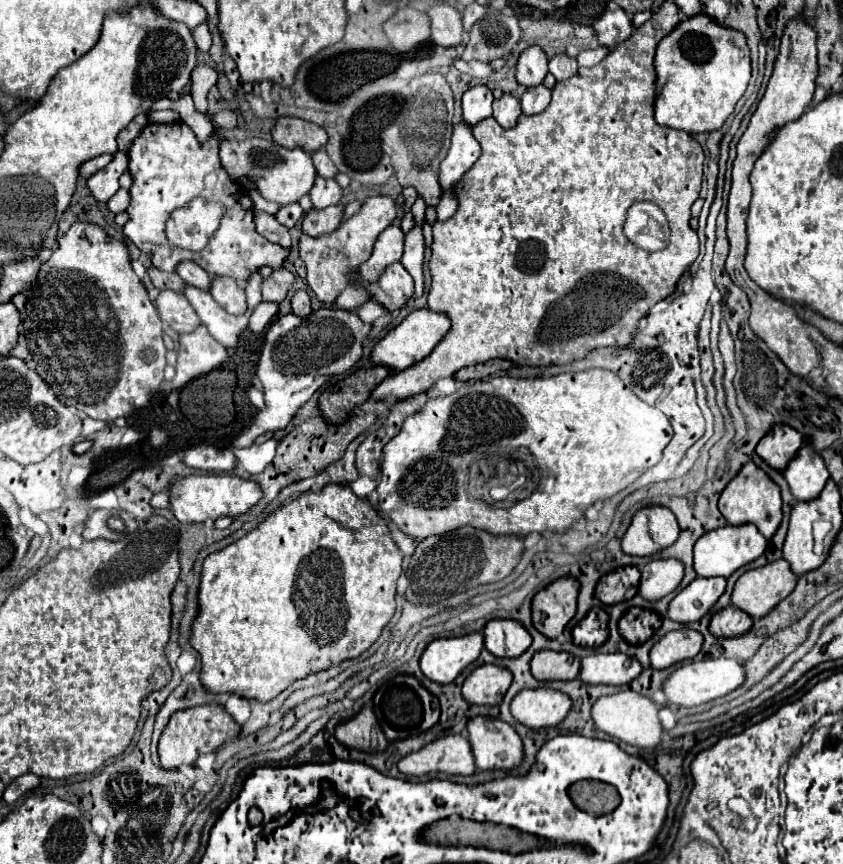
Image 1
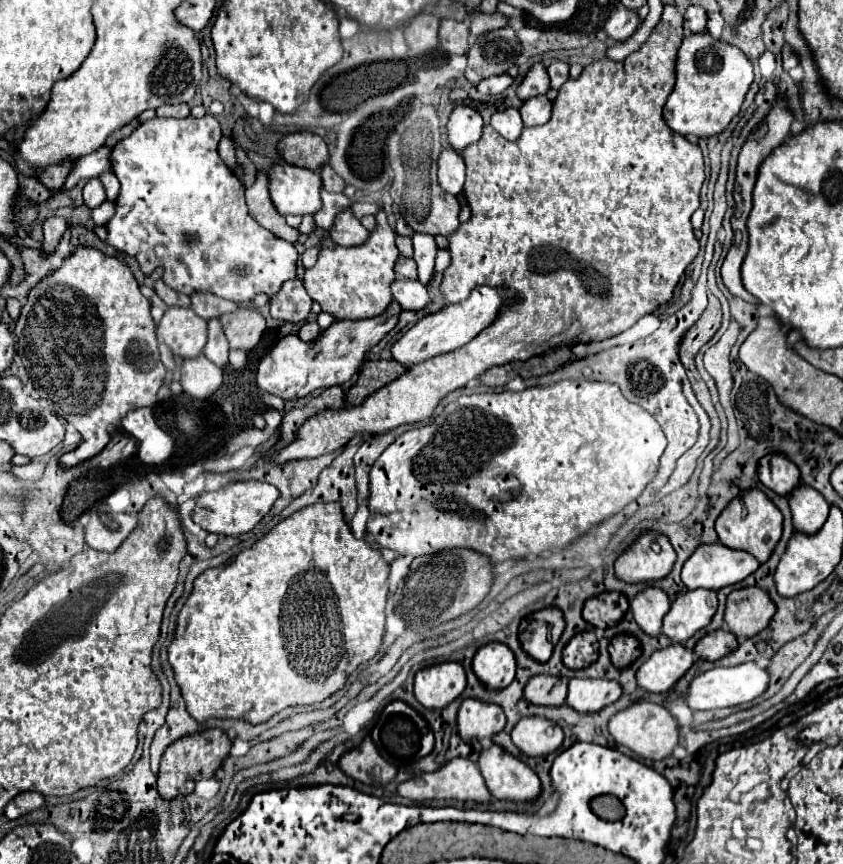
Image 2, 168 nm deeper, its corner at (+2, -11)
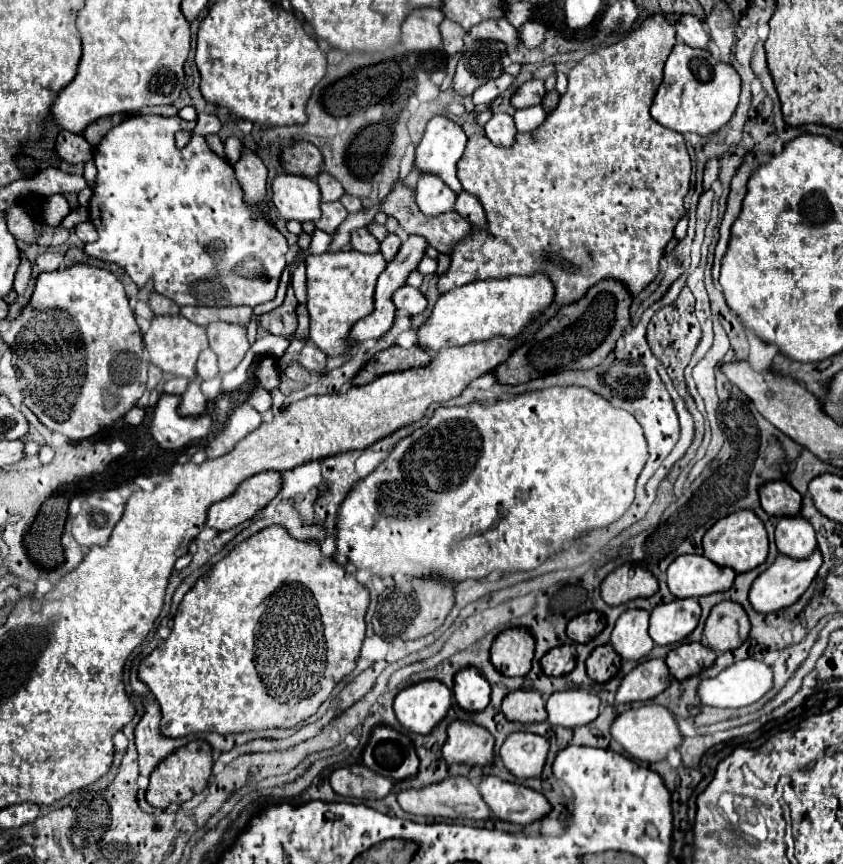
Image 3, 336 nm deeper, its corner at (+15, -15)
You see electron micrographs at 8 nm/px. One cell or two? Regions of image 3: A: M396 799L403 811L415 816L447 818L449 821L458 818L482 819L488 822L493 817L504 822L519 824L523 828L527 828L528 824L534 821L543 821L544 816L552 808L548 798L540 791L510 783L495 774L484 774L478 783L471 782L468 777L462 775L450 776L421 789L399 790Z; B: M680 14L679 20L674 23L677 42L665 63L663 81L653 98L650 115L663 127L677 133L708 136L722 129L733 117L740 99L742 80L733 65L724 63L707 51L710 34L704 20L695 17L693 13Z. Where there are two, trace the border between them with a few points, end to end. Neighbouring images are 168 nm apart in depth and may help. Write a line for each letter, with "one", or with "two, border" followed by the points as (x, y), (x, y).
A: two, border (477, 783), (478, 793), (488, 807), (491, 817)
B: two, border (677, 41), (693, 47), (706, 48)

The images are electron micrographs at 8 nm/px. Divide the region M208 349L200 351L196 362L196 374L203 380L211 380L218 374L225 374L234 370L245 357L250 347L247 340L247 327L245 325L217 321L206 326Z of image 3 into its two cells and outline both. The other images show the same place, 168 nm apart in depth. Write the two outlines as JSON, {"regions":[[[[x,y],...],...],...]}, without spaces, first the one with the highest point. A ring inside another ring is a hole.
{"regions":[[[[217,321],[206,326],[208,348],[218,358],[220,374],[234,370],[250,347],[245,325]]],[[[211,348],[200,351],[196,362],[196,374],[203,380],[211,380],[220,374],[218,368],[218,358]]]]}

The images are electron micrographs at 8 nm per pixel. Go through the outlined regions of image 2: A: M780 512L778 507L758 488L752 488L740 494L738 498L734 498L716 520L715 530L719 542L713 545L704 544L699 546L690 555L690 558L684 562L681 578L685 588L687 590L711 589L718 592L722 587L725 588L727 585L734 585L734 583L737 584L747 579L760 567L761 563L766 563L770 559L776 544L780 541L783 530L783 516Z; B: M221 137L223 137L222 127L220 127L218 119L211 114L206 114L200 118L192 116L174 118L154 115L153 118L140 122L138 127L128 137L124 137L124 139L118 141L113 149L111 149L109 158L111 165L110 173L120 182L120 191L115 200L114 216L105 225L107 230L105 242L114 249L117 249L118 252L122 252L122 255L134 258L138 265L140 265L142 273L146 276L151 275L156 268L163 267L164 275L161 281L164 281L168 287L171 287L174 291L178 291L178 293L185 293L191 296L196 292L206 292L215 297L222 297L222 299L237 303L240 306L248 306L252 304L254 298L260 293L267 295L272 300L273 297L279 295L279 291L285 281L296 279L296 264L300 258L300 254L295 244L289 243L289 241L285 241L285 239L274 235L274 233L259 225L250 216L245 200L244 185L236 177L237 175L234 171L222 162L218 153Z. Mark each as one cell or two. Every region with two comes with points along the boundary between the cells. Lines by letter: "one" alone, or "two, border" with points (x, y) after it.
A: two, border (719, 542), (730, 548), (749, 552), (760, 563)
B: one

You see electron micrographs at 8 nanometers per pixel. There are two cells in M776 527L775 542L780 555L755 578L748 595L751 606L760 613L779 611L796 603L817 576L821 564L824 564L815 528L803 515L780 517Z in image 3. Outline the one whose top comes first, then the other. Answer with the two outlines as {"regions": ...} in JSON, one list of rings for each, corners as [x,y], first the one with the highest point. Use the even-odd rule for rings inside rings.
{"regions":[[[[803,515],[780,517],[775,529],[779,554],[792,559],[805,559],[818,548],[816,531]]],[[[819,548],[814,549],[813,554],[808,555],[805,559],[792,559],[783,554],[777,555],[773,564],[769,565],[753,581],[748,595],[751,606],[760,613],[771,613],[793,605],[807,591],[817,576],[821,564],[824,564],[824,559]]]]}

